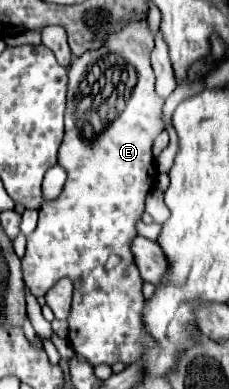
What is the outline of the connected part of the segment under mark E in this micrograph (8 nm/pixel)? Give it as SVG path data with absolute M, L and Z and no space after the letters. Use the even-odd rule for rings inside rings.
M147 22L143 24L131 24L131 28L123 28L111 44L105 44L101 50L87 52L83 58L75 58L69 72L69 92L67 92L67 110L65 110L65 138L59 148L59 164L67 170L67 182L63 186L63 192L49 202L43 202L43 208L39 208L39 222L35 232L27 238L27 252L21 260L23 264L23 280L31 294L45 296L47 290L51 290L57 280L69 278L73 282L73 306L69 316L69 342L81 358L85 358L91 366L99 364L133 364L141 358L143 352L143 326L139 324L139 308L143 308L143 294L141 294L141 276L133 262L129 244L135 232L135 222L139 220L139 214L145 210L145 196L153 188L155 182L155 162L151 154L151 144L155 136L163 130L163 124L159 120L163 100L155 94L155 76L149 62L149 54L153 50L153 36L147 30ZM117 54L127 64L131 64L137 70L137 84L133 88L131 98L127 100L127 108L110 122L103 131L103 136L87 148L83 140L79 140L79 132L75 132L75 95L79 85L83 82L83 76L87 76L87 68L91 64L97 64L105 56Z

